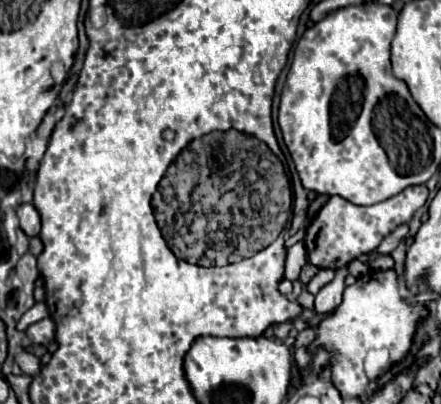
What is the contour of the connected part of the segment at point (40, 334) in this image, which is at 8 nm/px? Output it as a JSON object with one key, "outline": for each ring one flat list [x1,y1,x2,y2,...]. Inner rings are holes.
{"outline":[[47,317,47,319,41,319,39,323,33,323,25,333,33,343,49,345,55,339,55,323,53,323,53,319]]}

